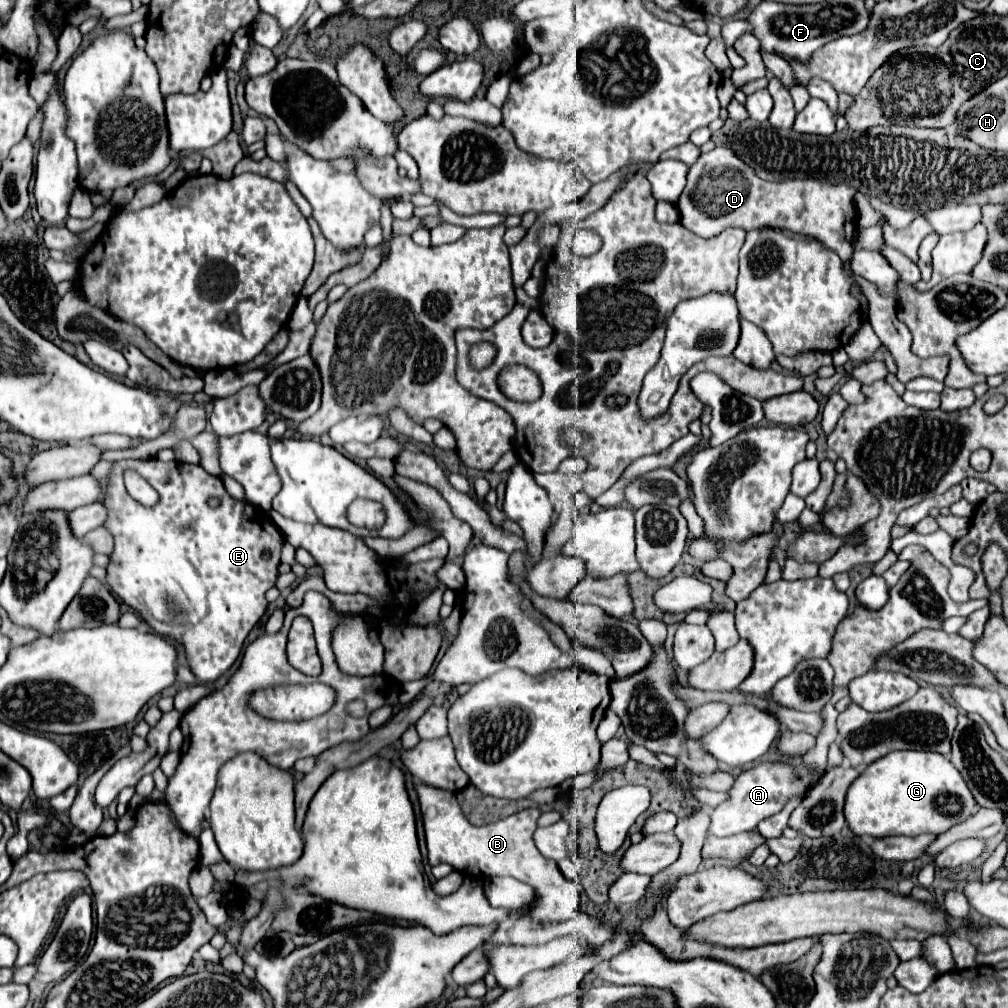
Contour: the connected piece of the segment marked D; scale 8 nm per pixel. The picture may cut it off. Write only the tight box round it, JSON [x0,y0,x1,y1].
[678,146,858,262]

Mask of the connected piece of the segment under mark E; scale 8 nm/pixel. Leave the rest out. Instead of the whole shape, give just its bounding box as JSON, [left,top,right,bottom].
[102,458,284,684]

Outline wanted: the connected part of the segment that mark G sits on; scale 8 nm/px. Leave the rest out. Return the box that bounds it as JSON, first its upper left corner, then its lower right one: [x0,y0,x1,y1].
[844,750,976,836]

